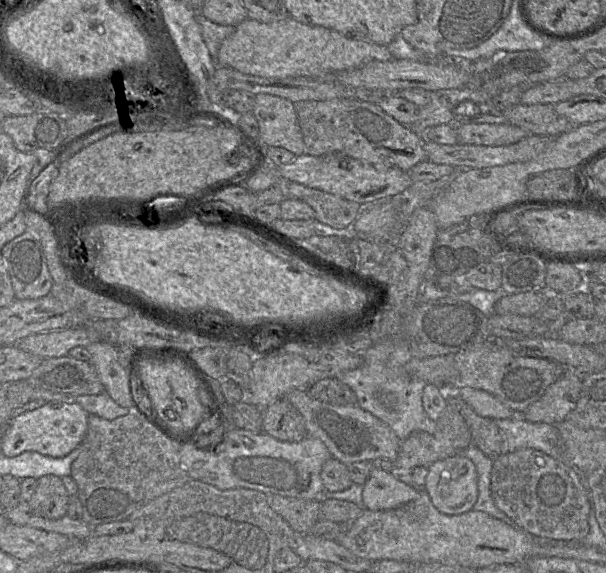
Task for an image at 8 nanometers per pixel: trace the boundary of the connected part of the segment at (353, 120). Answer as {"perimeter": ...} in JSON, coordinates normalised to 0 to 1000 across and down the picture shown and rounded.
{"perimeter":[[[553,171],[493,176],[485,183],[507,269],[531,272],[563,267],[616,288],[655,291],[665,298],[703,277],[700,243],[675,220],[635,197],[624,182],[581,171]]]}

